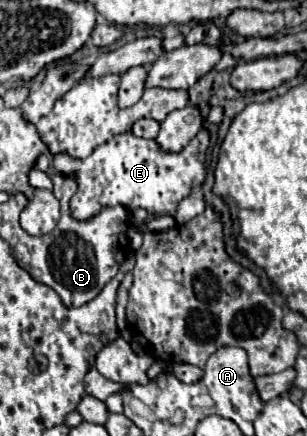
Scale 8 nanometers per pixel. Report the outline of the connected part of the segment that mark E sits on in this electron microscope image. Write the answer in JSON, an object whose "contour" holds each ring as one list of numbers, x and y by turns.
{"contour":[[202,129,182,151,162,151,156,141,122,133,102,143,86,159,72,159,70,155,56,155,54,167,78,181,78,191,70,199,70,213,78,221,92,219,106,207,122,205,126,209,144,207,150,215,176,215,178,203,194,189,200,189,206,179,206,151,210,145,208,129]]}

